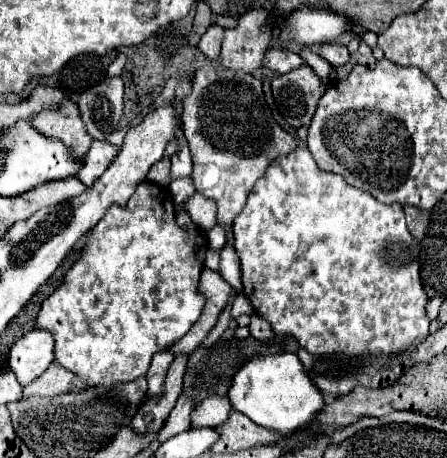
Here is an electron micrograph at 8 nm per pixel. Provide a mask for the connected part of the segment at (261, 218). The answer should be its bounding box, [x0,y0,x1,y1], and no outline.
[234,146,430,356]

